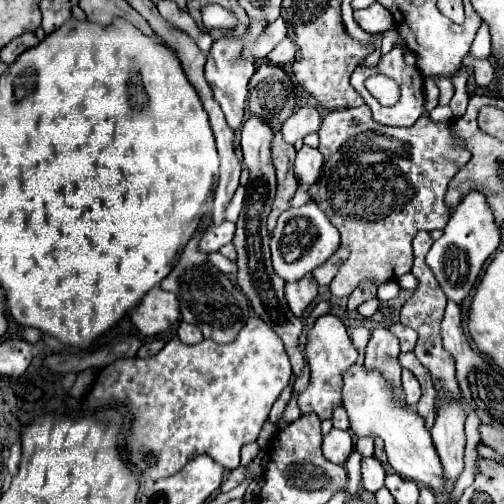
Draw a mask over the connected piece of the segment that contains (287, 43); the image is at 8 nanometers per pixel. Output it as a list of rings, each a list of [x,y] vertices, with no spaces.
[[[286,38],[286,40],[282,40],[270,54],[268,54],[268,60],[272,62],[272,64],[276,64],[276,66],[282,66],[284,70],[288,70],[290,66],[292,66],[292,60],[296,58],[296,44],[290,40],[290,38]]]

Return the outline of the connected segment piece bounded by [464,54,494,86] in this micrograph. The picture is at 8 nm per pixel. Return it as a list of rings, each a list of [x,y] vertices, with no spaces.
[[[470,54],[464,58],[466,68],[474,68],[474,80],[478,86],[488,86],[494,78],[494,68],[488,60],[474,60]]]

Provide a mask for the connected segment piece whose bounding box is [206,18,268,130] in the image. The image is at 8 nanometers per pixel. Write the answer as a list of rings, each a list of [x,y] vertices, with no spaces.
[[[254,18],[248,24],[248,30],[244,36],[224,36],[220,40],[216,40],[210,48],[208,54],[208,62],[206,62],[206,80],[214,92],[216,102],[222,106],[224,116],[228,120],[228,126],[232,126],[234,130],[242,124],[244,118],[244,104],[246,104],[246,96],[248,96],[248,80],[256,70],[256,60],[246,60],[244,56],[244,48],[252,42],[256,42],[256,38],[264,32],[264,28],[268,26],[268,22],[264,18]]]

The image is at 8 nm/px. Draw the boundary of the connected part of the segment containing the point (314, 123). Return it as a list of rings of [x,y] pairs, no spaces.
[[[302,106],[300,110],[296,110],[282,126],[282,136],[288,144],[294,144],[296,140],[302,140],[304,136],[318,132],[322,124],[322,118],[318,114],[316,108],[310,106]]]

